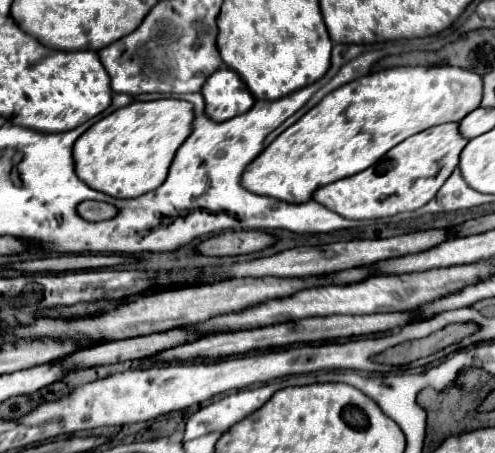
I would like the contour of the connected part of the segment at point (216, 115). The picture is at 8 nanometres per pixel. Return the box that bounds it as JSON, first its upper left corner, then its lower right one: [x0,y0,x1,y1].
[202,68,256,122]

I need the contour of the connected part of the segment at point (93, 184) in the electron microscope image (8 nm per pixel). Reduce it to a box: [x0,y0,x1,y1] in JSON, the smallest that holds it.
[74,100,192,198]

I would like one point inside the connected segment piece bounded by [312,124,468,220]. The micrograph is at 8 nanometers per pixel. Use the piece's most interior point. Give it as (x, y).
(406, 177)

